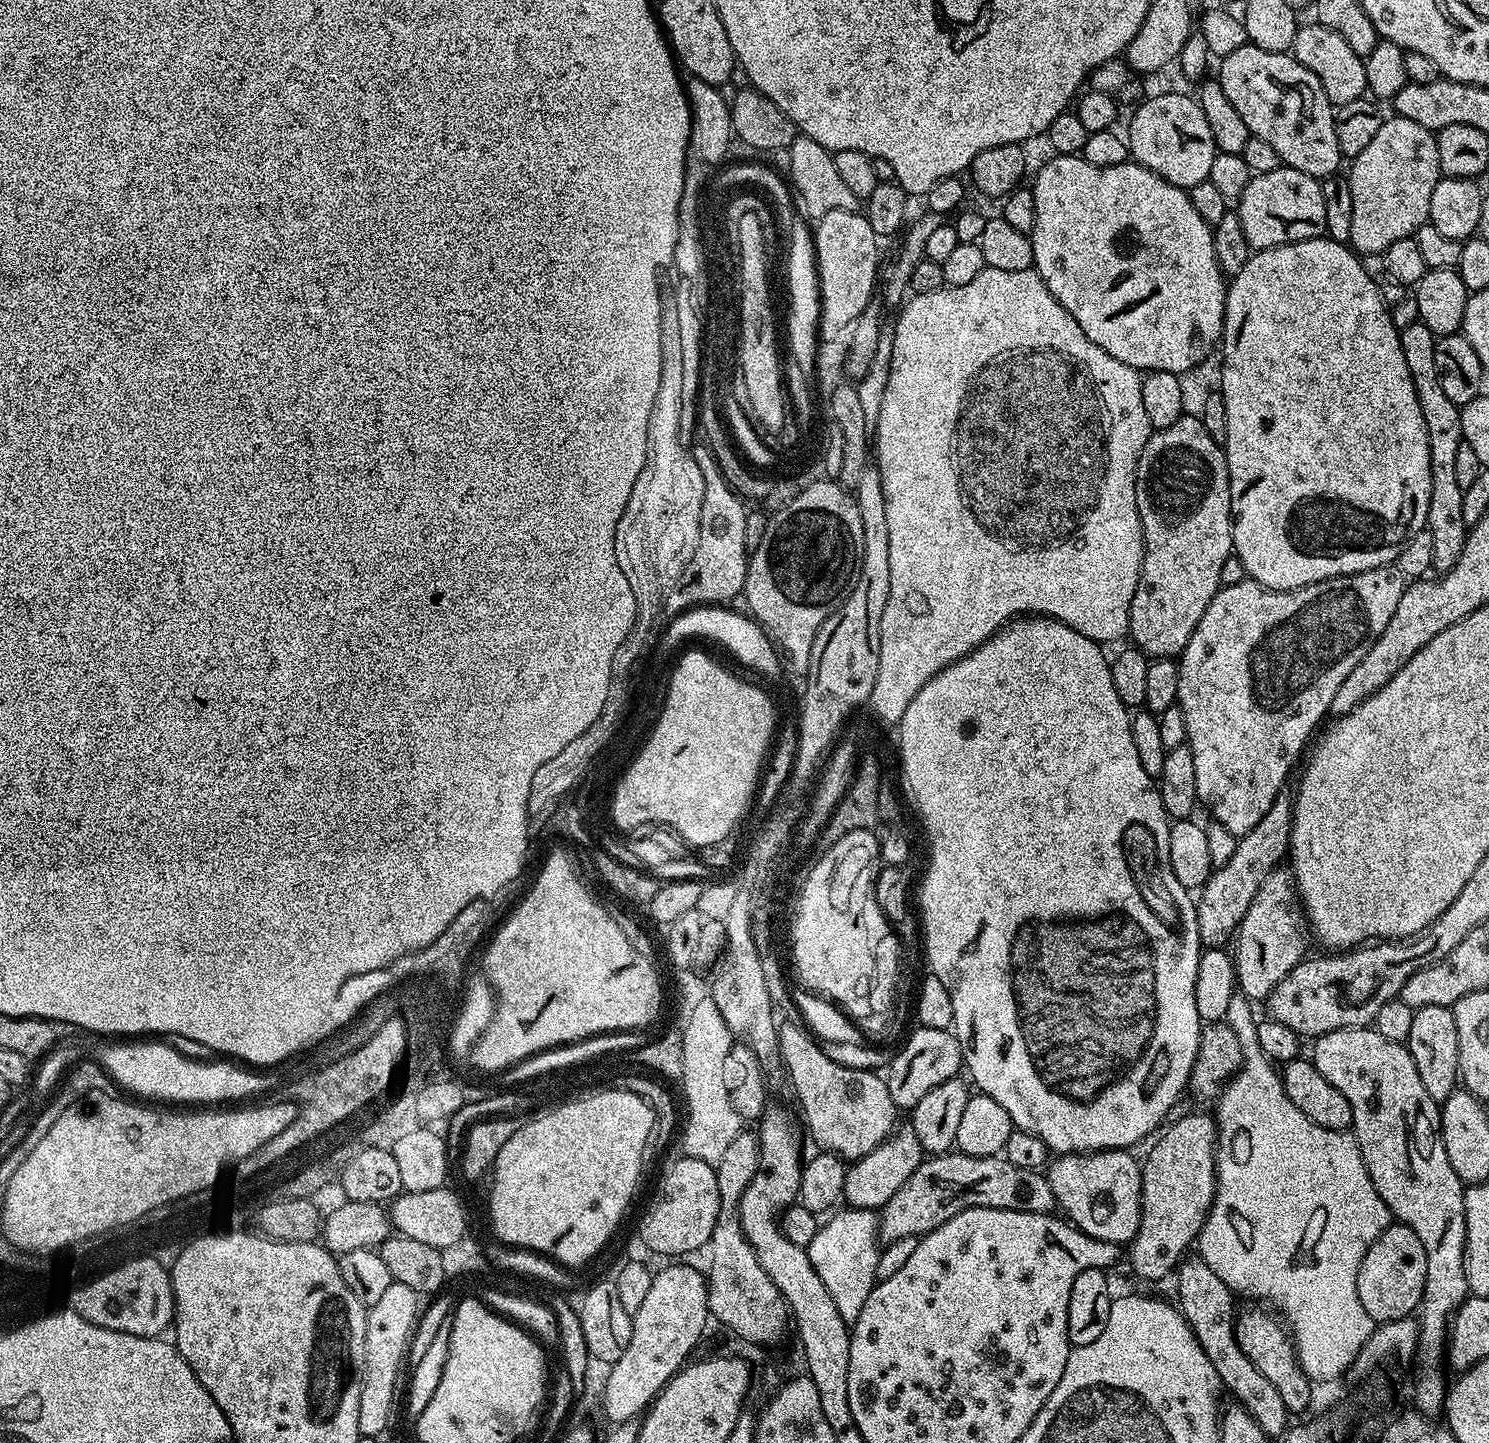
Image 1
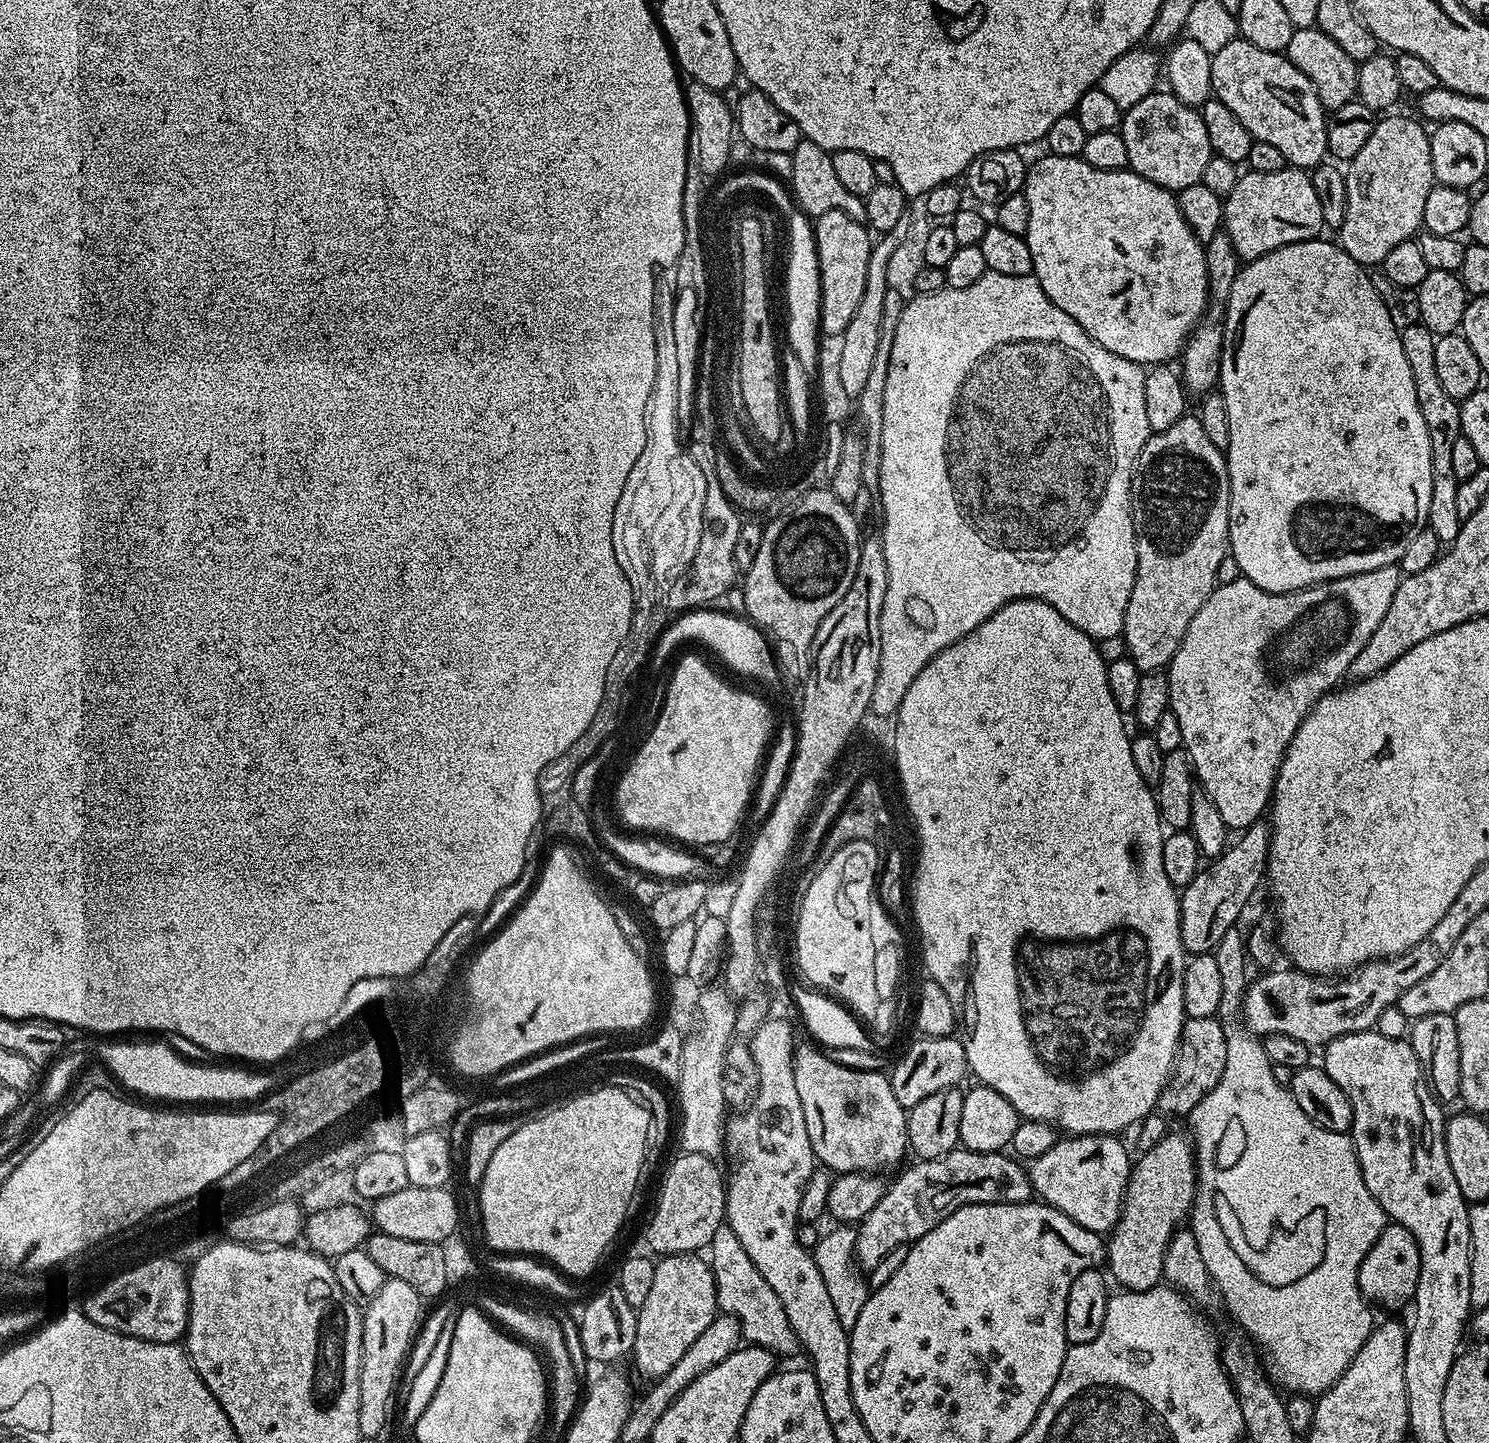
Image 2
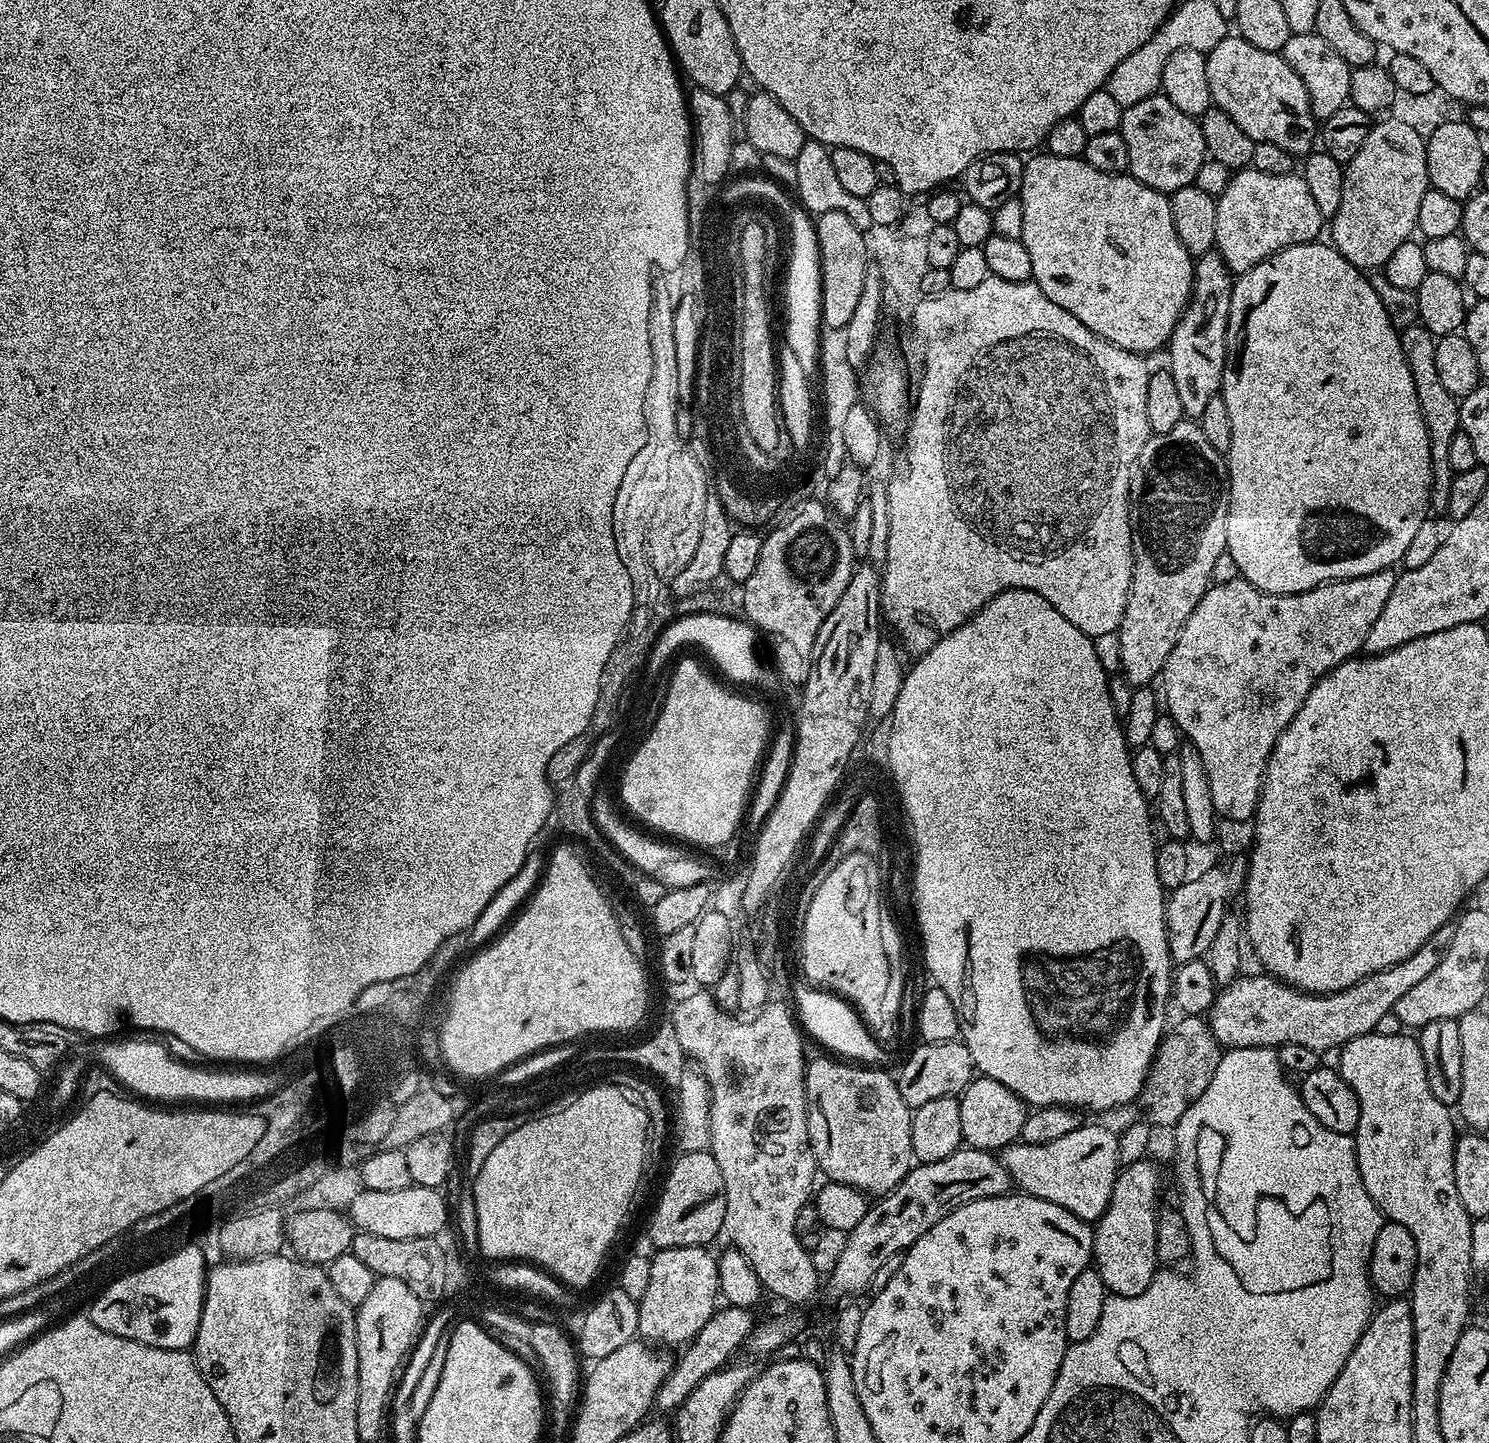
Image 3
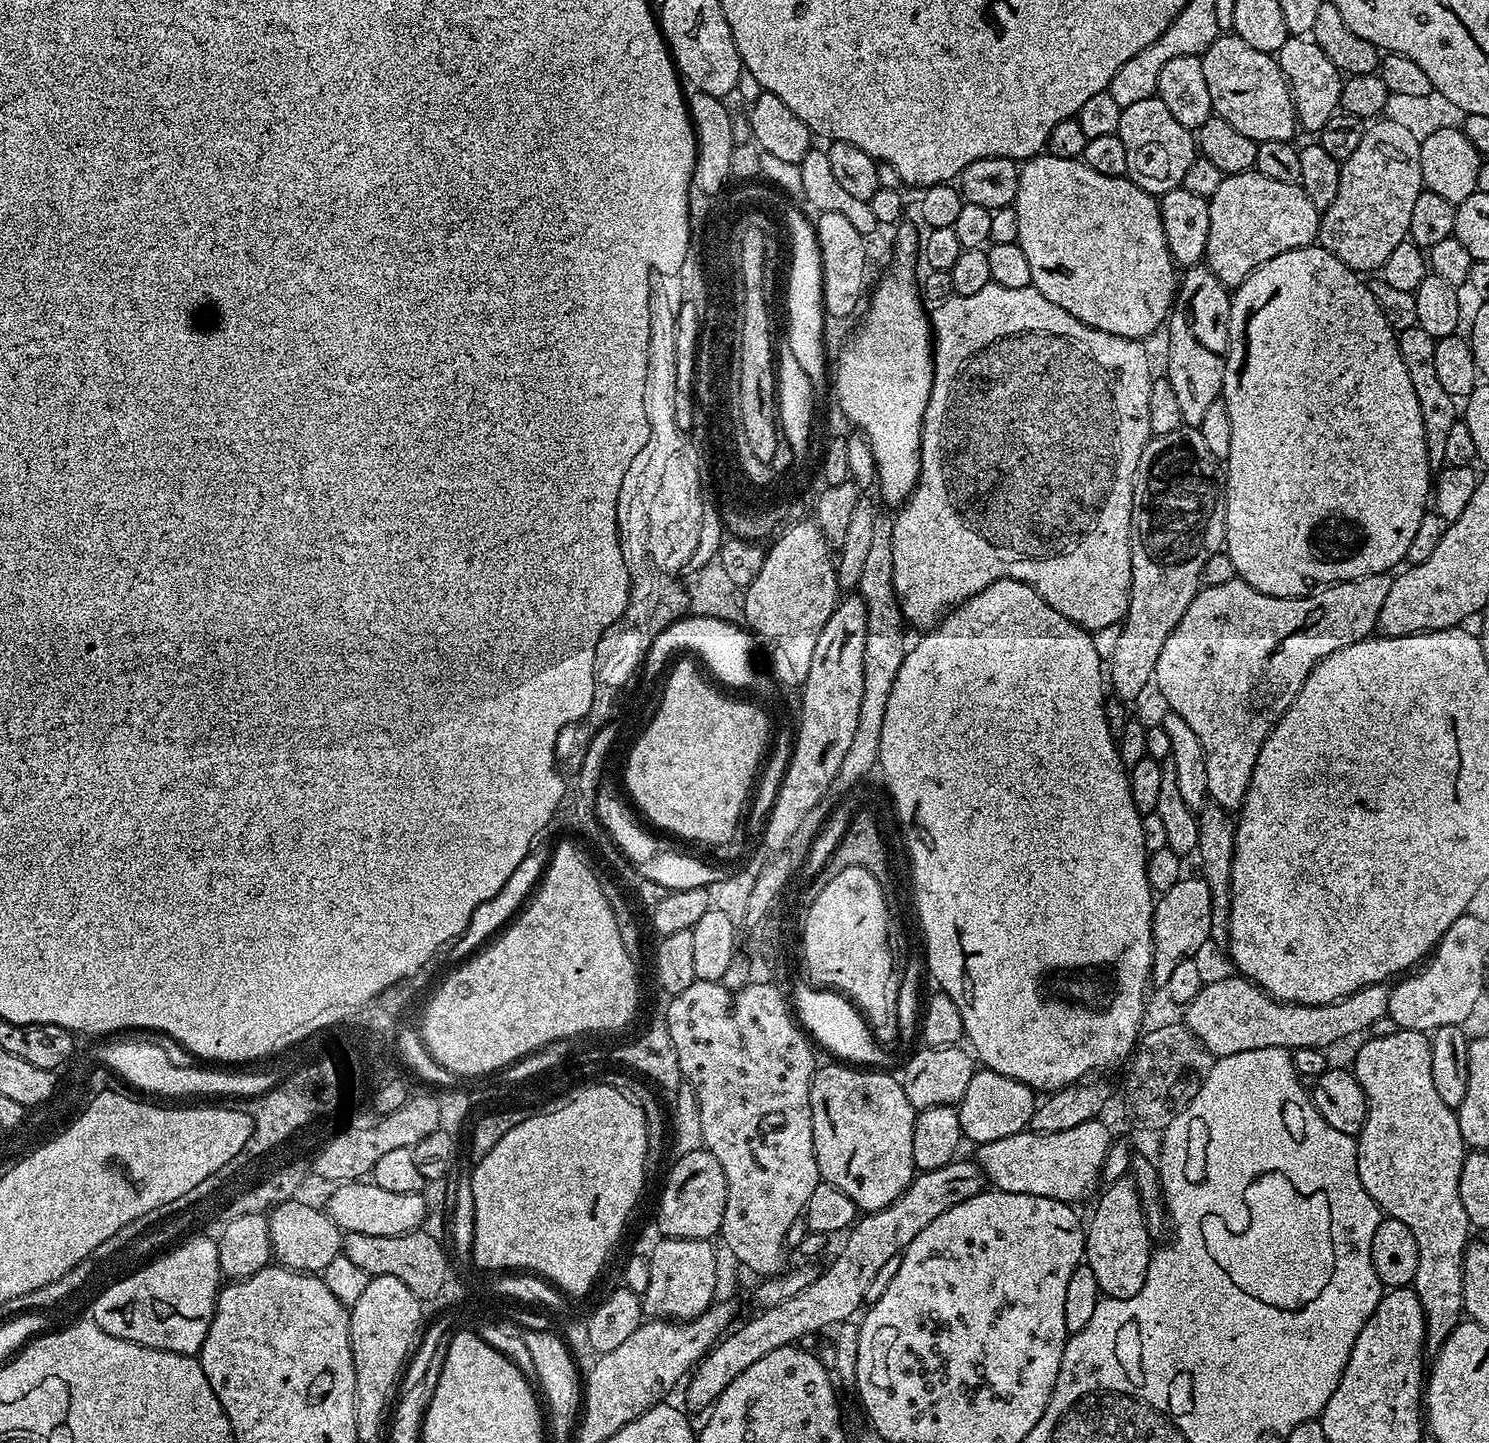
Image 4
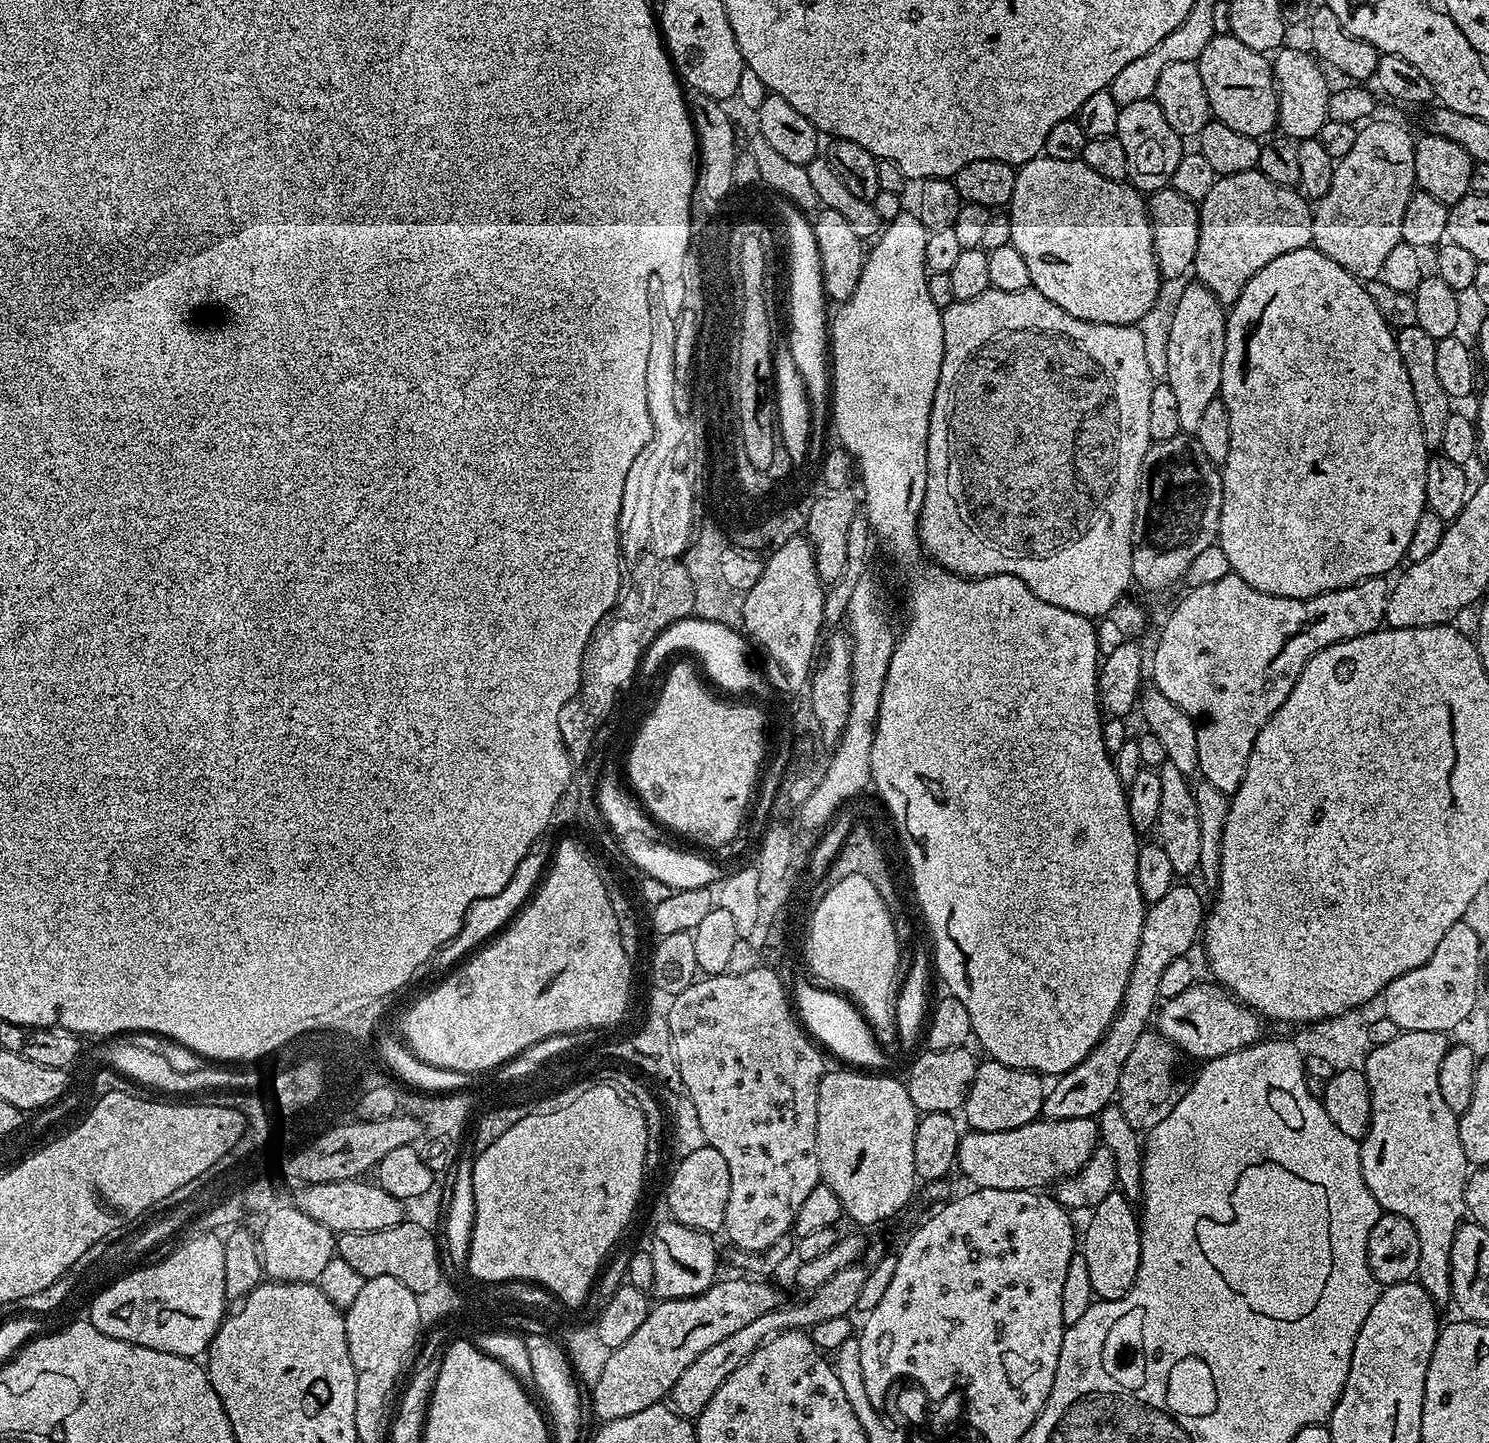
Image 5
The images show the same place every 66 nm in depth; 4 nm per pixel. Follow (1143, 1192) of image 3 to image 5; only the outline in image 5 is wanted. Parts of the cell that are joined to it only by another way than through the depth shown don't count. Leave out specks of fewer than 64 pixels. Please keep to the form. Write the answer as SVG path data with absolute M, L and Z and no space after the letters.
M1115 1190L1091 1209L1092 1217L1082 1228L1082 1255L1090 1273L1092 1295L1096 1300L1120 1300L1134 1286L1140 1261L1140 1222L1138 1212L1124 1193Z

